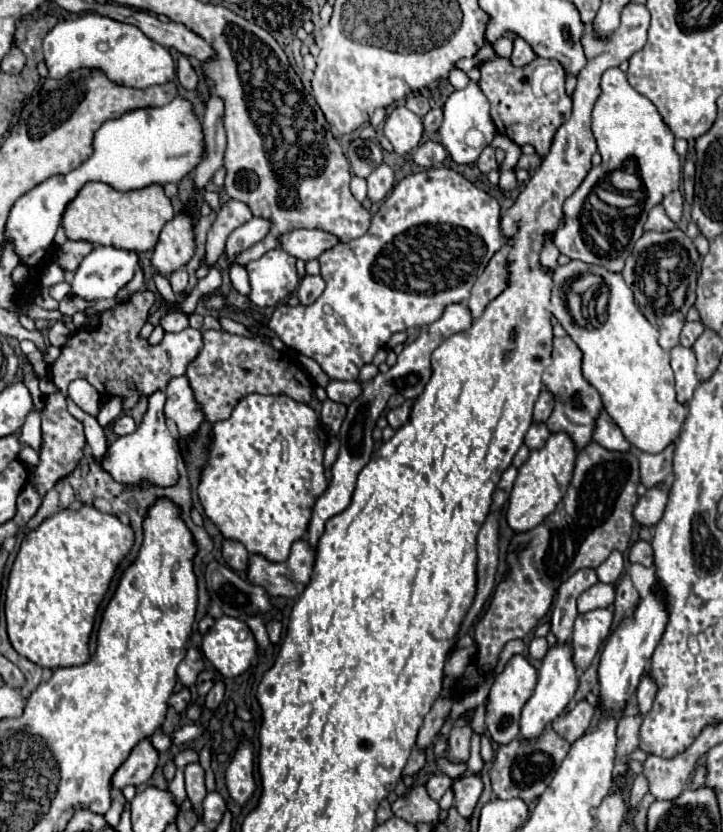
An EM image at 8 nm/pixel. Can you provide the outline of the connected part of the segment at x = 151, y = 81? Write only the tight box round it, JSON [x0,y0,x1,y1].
[42,13,176,89]

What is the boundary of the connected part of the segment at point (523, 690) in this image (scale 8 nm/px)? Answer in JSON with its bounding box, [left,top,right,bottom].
[486,655,536,745]

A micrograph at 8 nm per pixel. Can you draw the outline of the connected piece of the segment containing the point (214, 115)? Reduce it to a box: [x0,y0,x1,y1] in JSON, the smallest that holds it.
[194,97,226,187]

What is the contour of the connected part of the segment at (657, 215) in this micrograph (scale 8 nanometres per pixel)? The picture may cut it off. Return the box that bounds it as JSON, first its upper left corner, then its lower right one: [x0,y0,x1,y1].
[644,205,676,233]

